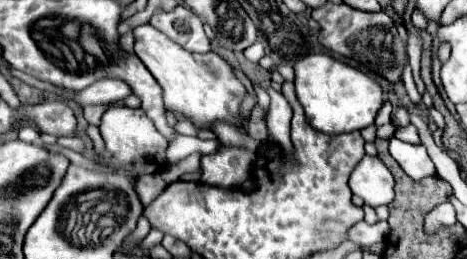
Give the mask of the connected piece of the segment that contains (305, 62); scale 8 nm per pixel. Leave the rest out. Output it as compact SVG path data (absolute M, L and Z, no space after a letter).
M313 53L303 57L293 65L293 71L295 93L299 103L303 105L309 125L327 135L351 133L371 125L383 105L383 91L373 79L325 53Z

